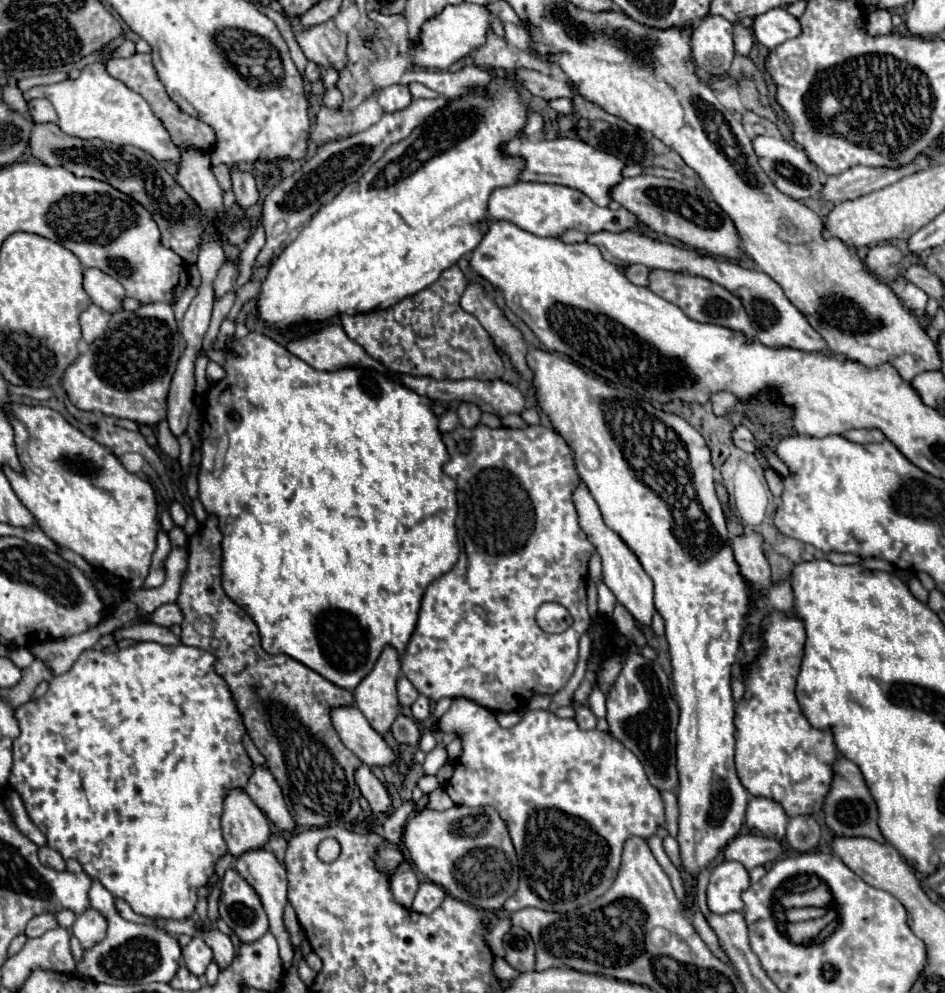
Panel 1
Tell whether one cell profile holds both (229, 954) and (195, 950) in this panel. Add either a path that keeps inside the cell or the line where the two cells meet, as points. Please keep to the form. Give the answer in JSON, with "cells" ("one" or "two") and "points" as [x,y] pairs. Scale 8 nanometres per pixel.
{"cells":"two","points":[[198,934],[212,948],[212,960]]}

